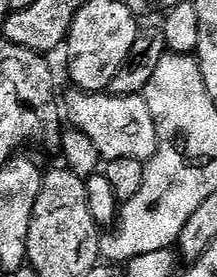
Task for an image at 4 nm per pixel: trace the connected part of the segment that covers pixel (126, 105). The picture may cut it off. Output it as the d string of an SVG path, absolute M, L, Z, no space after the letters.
M77 88L71 91L66 98L66 118L70 121L67 123L96 144L96 152L100 152L103 160L140 160L145 164L158 151L156 124L152 124L152 112L148 112L142 94L114 95Z

